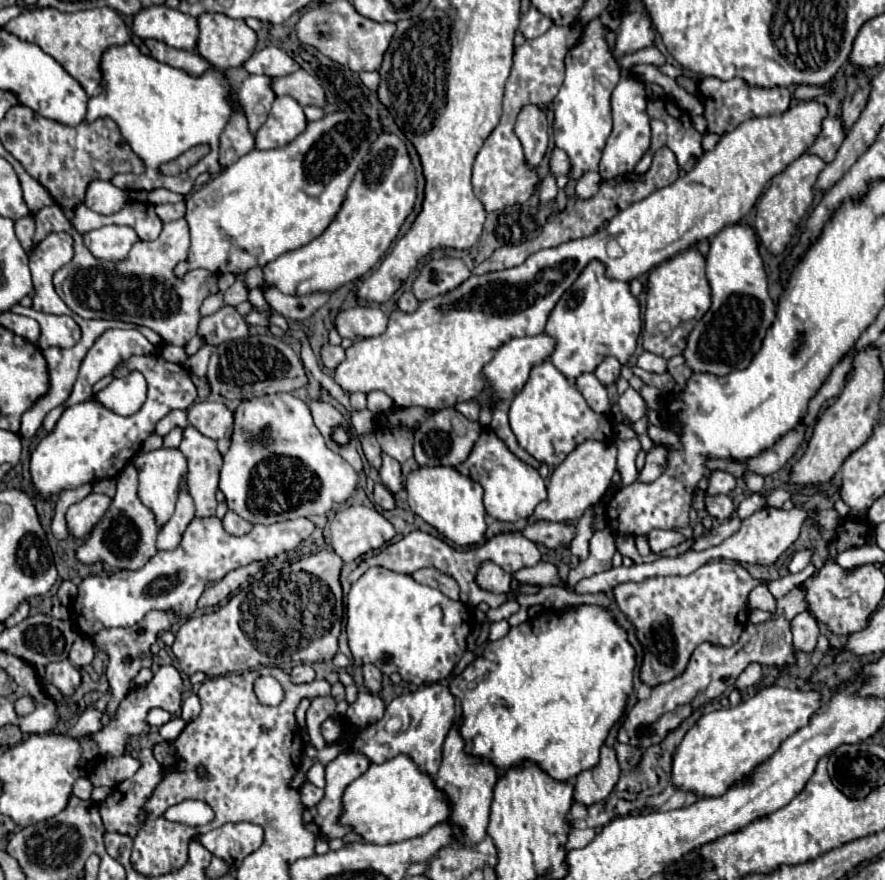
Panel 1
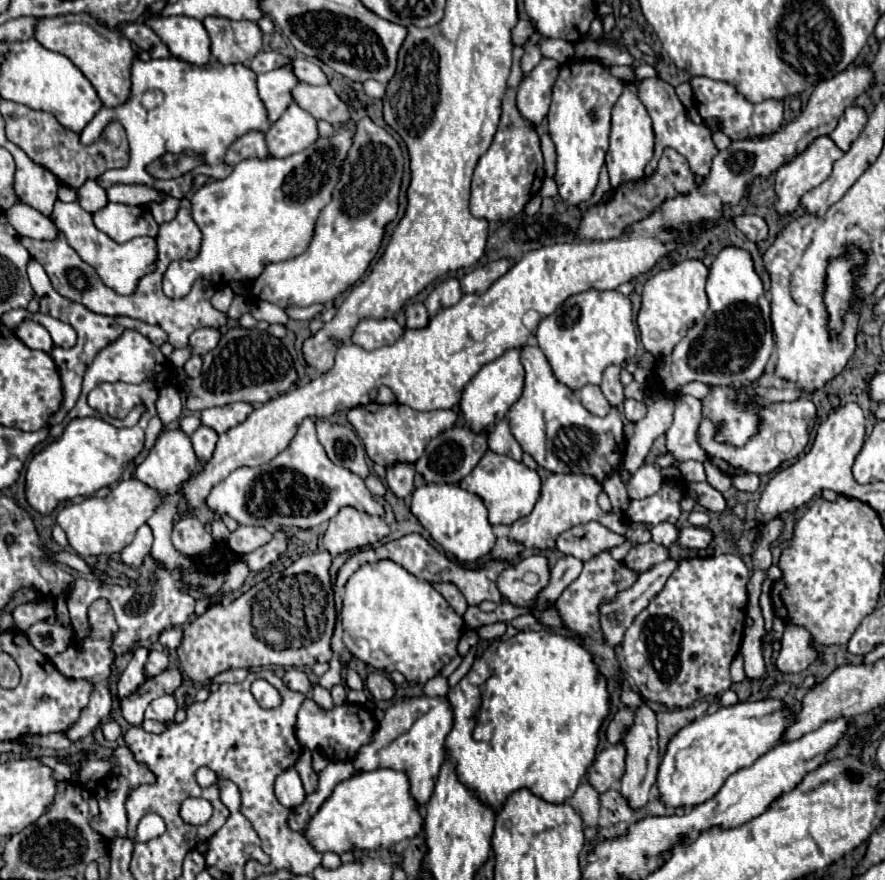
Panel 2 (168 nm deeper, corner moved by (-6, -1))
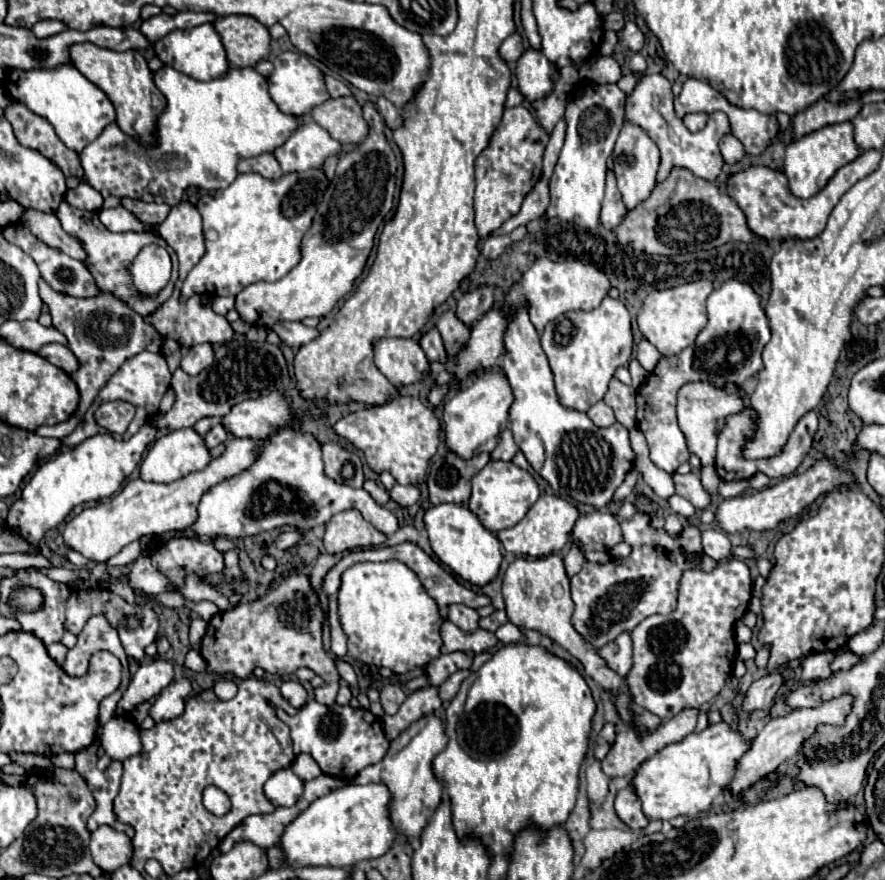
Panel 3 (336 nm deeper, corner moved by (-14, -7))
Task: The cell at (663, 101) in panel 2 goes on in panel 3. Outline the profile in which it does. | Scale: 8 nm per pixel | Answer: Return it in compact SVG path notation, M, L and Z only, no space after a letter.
M642 75L640 83L636 85L636 89L628 95L626 101L626 119L632 123L638 123L640 127L644 127L644 131L652 137L652 141L658 145L662 161L664 161L664 173L658 173L656 181L662 183L670 169L674 165L686 167L690 169L696 177L702 177L706 181L714 181L722 167L724 167L724 159L720 153L720 139L724 135L730 133L730 121L724 113L716 111L710 115L708 125L702 131L688 131L686 125L682 123L682 119L674 113L674 93L672 93L672 83L664 77L664 75Z

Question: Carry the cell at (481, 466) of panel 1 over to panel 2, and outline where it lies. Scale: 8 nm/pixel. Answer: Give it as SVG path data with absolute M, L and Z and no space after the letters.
M486 451L484 457L480 459L480 463L472 469L470 475L466 475L460 481L460 487L464 487L466 491L478 495L482 499L482 503L488 509L488 521L492 525L512 525L514 521L518 521L520 517L528 515L538 497L540 497L540 477L536 471L528 469L524 463L514 461L508 455L498 455L494 451Z

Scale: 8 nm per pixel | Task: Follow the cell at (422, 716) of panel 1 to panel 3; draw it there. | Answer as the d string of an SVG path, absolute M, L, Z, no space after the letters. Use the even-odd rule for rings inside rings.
M426 715L418 721L414 721L412 725L406 731L402 731L398 735L398 739L394 739L390 743L390 749L384 755L384 759L380 759L374 765L368 765L366 769L362 769L354 777L354 781L360 783L360 785L366 785L366 783L384 783L384 785L388 785L388 789L394 797L392 805L390 805L390 817L392 817L394 827L398 829L398 833L404 835L406 839L420 837L428 817L436 811L438 803L442 801L444 785L442 785L442 779L438 779L434 775L432 761L448 745L446 727L444 727L444 721L440 717ZM400 745L406 745L406 747L400 749Z

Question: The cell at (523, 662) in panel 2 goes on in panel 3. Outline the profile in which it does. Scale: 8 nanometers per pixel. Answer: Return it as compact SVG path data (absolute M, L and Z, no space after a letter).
M506 645L498 649L498 653L494 653L494 657L486 661L478 673L480 677L476 681L476 675L464 679L458 695L446 709L446 731L450 743L434 759L434 771L444 781L448 791L456 833L474 833L484 841L490 855L508 855L516 833L528 821L548 829L552 825L564 823L574 809L578 795L578 773L588 753L588 737L592 729L592 717L596 713L596 703L588 683L578 673L578 669L570 661L556 657L540 645Z

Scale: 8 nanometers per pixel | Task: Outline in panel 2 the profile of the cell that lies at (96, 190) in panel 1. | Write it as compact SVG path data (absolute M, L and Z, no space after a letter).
M86 181L82 187L76 189L76 193L78 193L78 205L88 213L96 213L108 203L106 191L96 181Z

